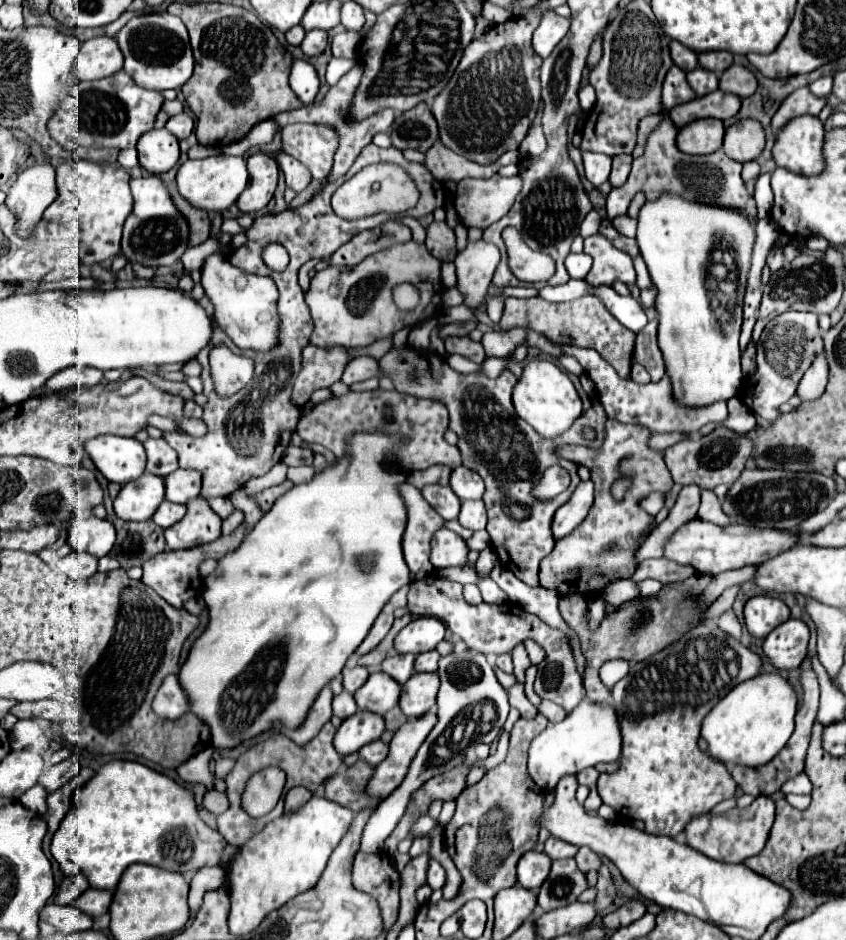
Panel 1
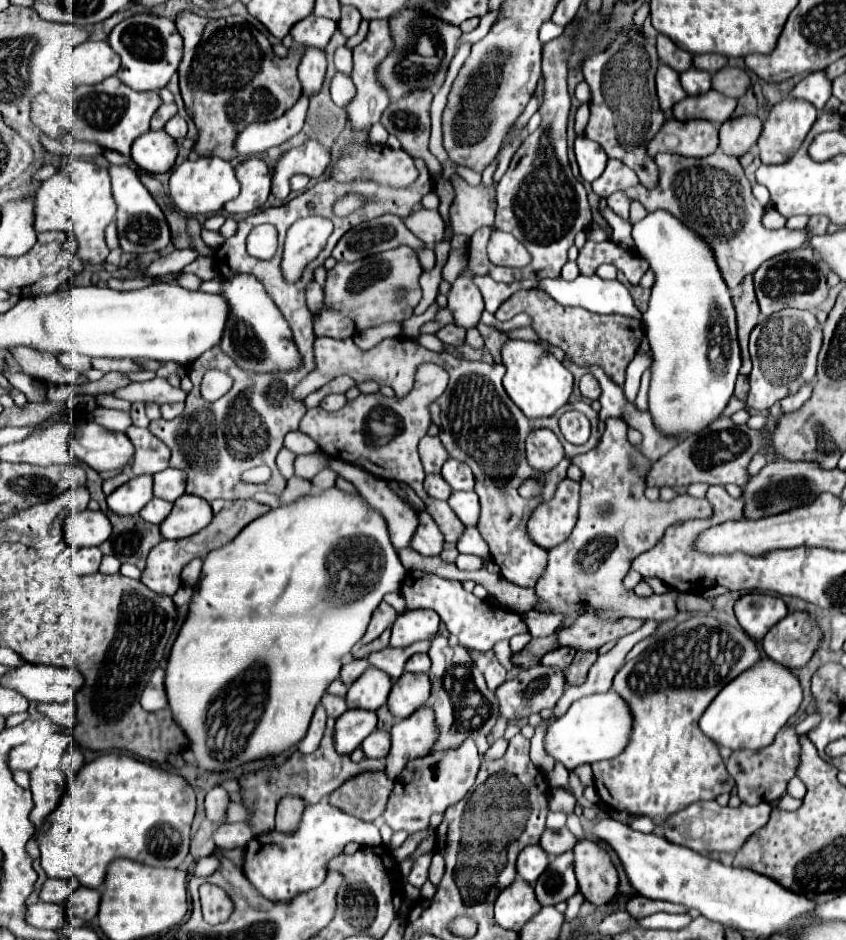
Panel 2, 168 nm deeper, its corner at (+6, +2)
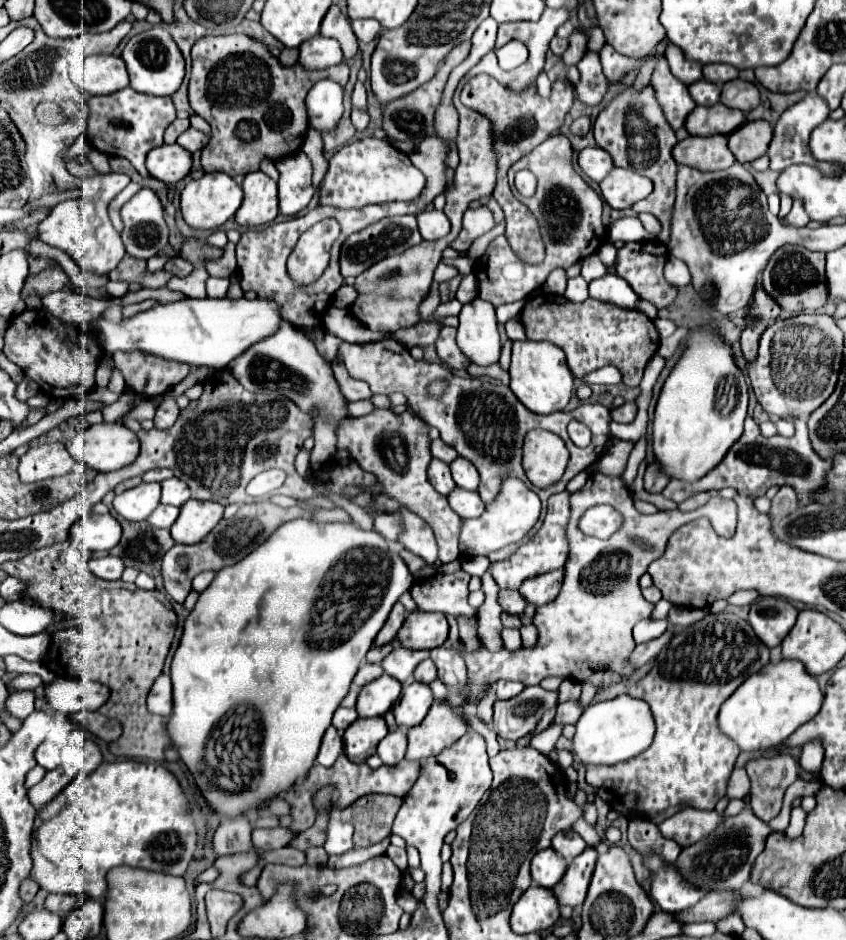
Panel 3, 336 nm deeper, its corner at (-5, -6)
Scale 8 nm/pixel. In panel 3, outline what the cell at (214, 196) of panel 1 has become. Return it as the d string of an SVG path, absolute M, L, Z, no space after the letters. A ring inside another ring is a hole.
M214 172L214 174L204 174L200 180L190 180L182 194L180 194L180 210L190 228L196 230L214 230L220 228L228 218L234 216L234 212L242 204L242 188L224 172Z

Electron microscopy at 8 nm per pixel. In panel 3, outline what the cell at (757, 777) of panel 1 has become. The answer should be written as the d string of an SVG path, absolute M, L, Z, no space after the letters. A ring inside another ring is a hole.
M790 754L760 756L746 764L746 772L752 782L750 808L760 820L770 822L782 808L786 788L798 778L798 762Z

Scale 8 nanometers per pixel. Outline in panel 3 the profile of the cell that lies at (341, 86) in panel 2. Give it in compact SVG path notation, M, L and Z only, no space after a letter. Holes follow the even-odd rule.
M352 108L352 124L354 124L354 128L356 128L358 132L364 132L366 126L368 126L368 114L362 112L362 110Z

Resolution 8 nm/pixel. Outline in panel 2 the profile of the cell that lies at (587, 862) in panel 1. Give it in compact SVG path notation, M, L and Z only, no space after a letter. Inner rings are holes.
M579 840L573 848L575 876L583 896L597 908L607 908L617 894L617 870L611 858L591 840Z

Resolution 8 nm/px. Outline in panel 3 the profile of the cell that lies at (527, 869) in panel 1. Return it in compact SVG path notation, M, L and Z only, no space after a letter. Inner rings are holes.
M546 848L540 850L538 854L534 854L532 858L532 880L536 886L544 886L544 888L552 888L554 884L558 884L564 876L568 868L568 862L558 856L558 852L554 852L554 848Z

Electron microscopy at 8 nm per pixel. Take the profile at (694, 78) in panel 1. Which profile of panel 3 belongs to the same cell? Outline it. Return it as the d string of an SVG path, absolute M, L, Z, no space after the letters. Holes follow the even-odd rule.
M698 80L690 84L688 92L698 106L714 106L720 100L720 86L710 84L706 80Z

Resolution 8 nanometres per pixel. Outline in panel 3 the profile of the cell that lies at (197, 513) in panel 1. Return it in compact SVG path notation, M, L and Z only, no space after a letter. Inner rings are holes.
M188 500L180 506L180 516L172 524L170 532L178 544L198 544L222 518L224 508L214 502Z

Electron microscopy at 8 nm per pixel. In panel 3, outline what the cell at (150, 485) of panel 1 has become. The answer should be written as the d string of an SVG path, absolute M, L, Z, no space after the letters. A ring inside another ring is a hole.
M138 484L114 498L114 510L126 520L146 520L160 504L160 484Z

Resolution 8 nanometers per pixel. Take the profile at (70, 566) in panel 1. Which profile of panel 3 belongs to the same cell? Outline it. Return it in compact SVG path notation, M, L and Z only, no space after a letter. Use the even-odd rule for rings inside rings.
M114 556L94 558L94 560L90 560L88 566L90 566L92 574L102 578L102 580L120 580L120 576L124 572L124 562L120 558L114 558Z

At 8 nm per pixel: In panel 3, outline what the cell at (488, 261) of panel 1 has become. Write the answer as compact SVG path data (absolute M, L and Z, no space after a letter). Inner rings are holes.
M474 298L464 304L460 314L456 344L470 362L478 366L492 366L500 360L500 338L496 326L494 306L486 300Z

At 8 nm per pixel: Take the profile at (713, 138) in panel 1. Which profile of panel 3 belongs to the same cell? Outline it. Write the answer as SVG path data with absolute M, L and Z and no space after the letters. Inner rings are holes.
M722 134L716 136L688 136L686 140L678 142L672 150L672 156L678 164L702 170L702 172L714 172L714 170L726 170L734 164L734 154L728 148L728 138Z

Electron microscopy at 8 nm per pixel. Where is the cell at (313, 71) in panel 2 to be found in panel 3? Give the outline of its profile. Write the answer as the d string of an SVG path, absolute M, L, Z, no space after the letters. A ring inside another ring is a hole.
M320 80L306 96L308 122L318 132L332 132L342 114L342 88L332 80Z

